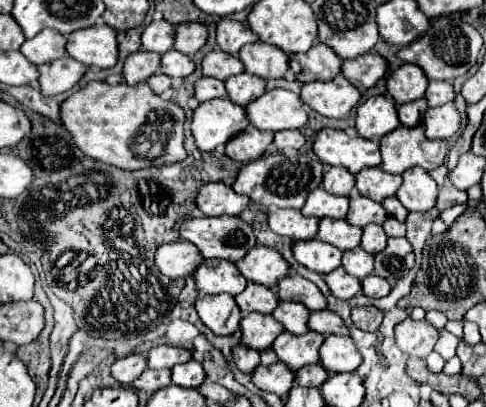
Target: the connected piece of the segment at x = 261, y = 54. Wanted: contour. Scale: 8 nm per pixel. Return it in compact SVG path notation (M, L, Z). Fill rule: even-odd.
M265 42L245 44L237 56L249 74L255 74L263 80L281 78L289 64L289 56L283 50Z

